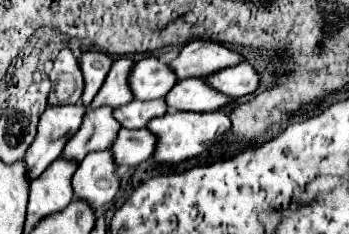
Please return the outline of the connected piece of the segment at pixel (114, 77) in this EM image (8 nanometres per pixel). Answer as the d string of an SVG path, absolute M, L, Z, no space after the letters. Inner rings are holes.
M122 57L122 59L116 59L112 63L112 69L104 81L104 85L100 87L100 91L96 93L96 97L92 99L92 103L86 107L86 113L98 109L98 107L120 107L120 105L126 105L132 101L132 91L128 89L128 69L132 67L132 61Z

